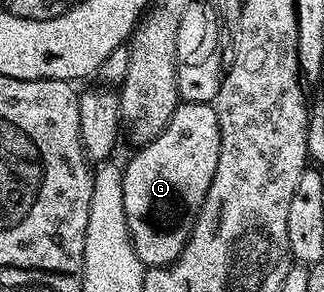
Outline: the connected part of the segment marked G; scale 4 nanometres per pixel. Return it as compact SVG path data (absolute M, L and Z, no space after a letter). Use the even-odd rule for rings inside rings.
M179 101L172 120L146 146L139 146L133 151L130 163L125 163L122 171L124 180L124 216L128 220L128 232L140 256L143 267L171 266L186 247L194 221L198 218L200 208L212 188L212 176L216 176L216 160L220 160L220 124L216 108L209 102L190 103Z

